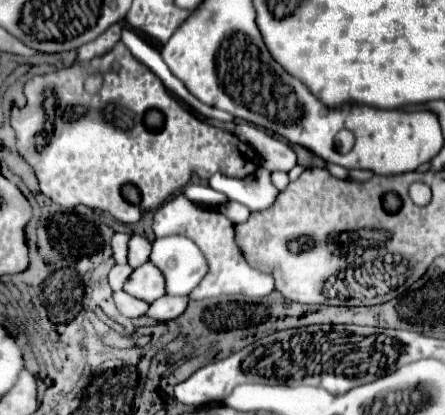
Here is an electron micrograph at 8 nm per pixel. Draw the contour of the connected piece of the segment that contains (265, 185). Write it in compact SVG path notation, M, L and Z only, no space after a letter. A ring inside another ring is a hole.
M260 166L256 174L248 178L228 178L224 174L214 174L210 178L210 186L214 190L222 192L228 200L248 206L250 210L270 208L288 183L289 176L286 172L275 171L270 178L270 172L264 166Z

